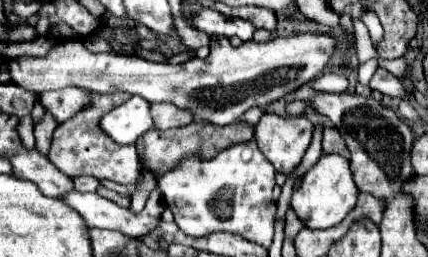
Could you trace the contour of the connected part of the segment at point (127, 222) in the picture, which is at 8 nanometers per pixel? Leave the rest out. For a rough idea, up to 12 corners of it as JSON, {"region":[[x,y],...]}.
{"region":[[155,189],[141,213],[99,193],[73,191],[63,201],[89,227],[143,239],[161,221],[163,193]]}

